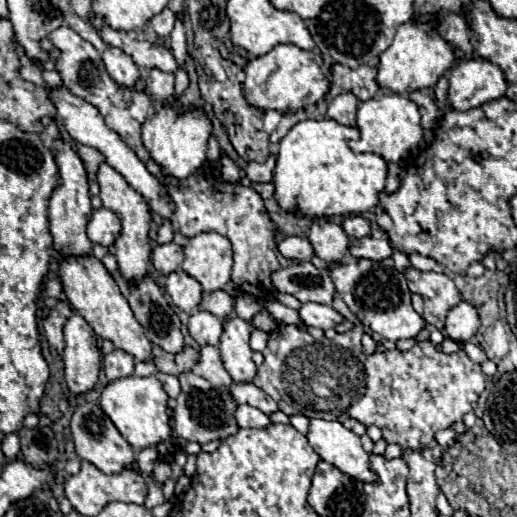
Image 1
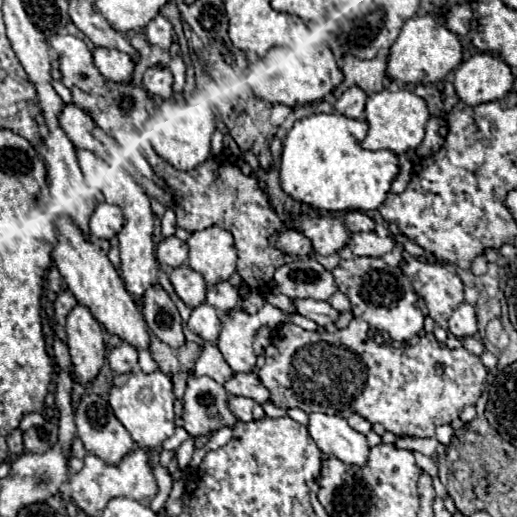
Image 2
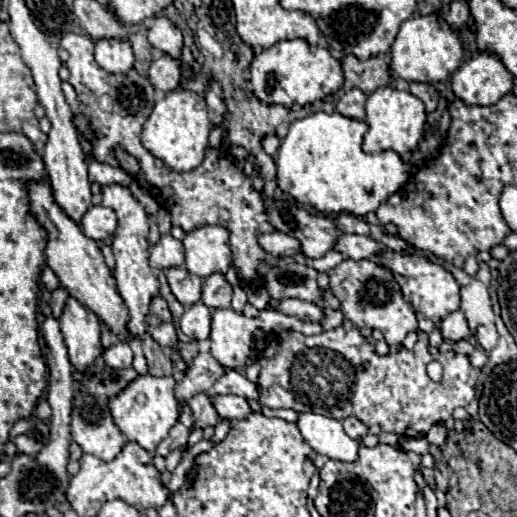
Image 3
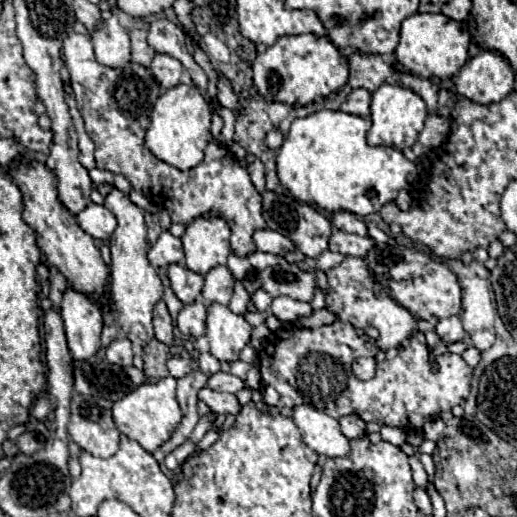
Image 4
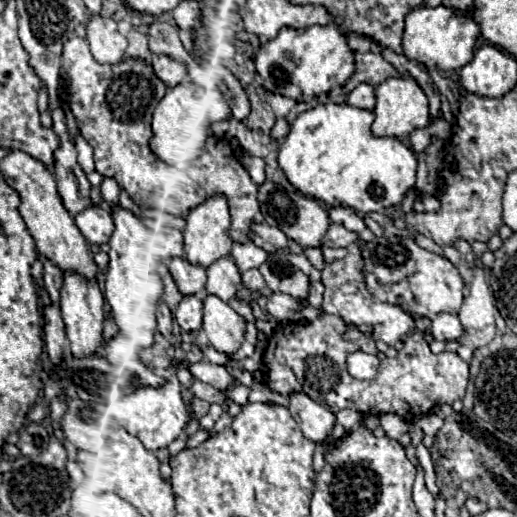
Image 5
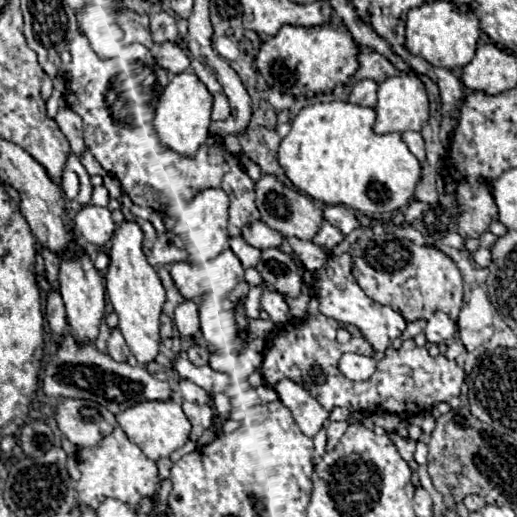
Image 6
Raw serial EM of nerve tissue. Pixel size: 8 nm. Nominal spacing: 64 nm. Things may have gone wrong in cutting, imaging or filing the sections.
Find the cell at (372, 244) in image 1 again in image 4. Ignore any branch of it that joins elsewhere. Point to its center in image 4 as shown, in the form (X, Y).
(353, 246)

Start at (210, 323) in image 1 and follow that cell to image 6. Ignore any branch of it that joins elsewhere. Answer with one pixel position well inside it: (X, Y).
(187, 315)

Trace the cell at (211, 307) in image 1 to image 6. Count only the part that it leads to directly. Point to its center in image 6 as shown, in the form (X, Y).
(225, 274)

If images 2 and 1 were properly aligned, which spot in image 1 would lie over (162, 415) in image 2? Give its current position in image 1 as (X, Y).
(158, 418)

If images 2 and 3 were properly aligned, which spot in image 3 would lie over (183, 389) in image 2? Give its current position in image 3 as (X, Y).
(179, 392)

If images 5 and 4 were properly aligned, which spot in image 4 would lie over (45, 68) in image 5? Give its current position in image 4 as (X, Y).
(46, 64)

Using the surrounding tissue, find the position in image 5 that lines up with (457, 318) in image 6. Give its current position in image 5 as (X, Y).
(459, 318)

